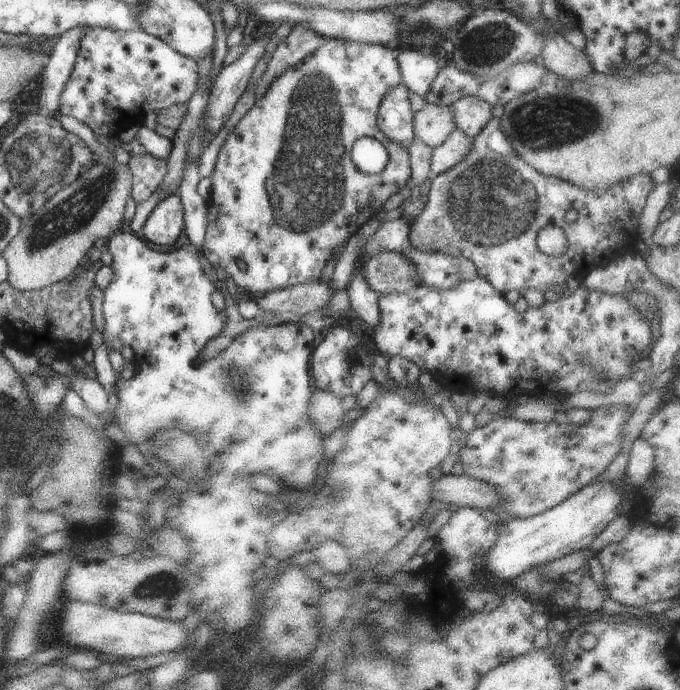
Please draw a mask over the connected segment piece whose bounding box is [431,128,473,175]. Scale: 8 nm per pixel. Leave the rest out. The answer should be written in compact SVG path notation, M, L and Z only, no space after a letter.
M454 129L444 142L433 150L431 158L432 173L436 175L443 173L455 164L462 162L472 144L473 139L464 134L462 130Z

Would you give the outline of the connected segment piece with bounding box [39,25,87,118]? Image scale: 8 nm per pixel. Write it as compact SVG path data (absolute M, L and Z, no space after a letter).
M78 25L67 30L57 39L47 65L42 72L39 114L54 118L56 112L58 112L60 95L70 78L69 74L75 65L81 47L81 36L86 29L86 26Z

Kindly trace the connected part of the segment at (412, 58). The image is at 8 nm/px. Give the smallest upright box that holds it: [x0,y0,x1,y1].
[397,47,443,97]

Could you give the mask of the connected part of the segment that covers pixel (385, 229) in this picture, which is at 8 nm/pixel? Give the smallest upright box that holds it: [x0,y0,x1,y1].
[359,217,411,260]

